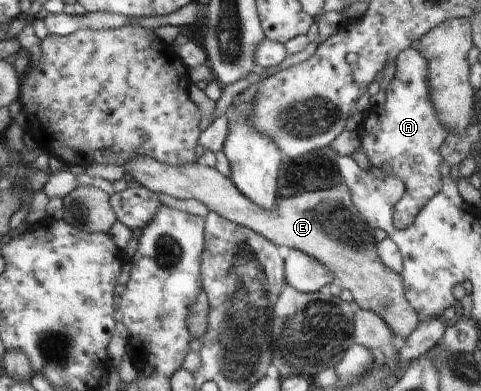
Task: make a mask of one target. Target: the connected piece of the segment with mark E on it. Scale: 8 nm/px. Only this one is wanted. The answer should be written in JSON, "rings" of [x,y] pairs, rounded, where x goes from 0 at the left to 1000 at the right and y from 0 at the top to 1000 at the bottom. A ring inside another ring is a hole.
{"rings":[[[289,399],[260,425],[264,455],[318,494],[374,512],[407,509],[424,519],[435,542],[453,545],[474,565],[545,601],[578,634],[620,637],[661,662],[690,693],[694,721],[728,744],[751,793],[782,801],[798,821],[830,877],[871,829],[857,780],[840,754],[836,708],[790,673],[780,642],[784,611],[769,601],[773,591],[765,591],[763,570],[744,550],[728,509],[728,488],[709,463],[703,478],[678,488],[624,494],[609,504],[580,499],[574,529],[565,540],[549,540],[511,509],[478,455],[420,414],[383,427],[351,425],[308,399]]]}

